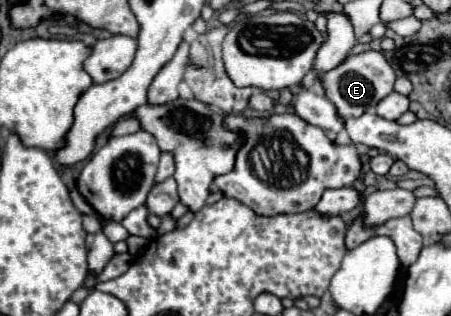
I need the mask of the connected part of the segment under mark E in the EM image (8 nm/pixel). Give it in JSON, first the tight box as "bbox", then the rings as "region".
{"bbox":[320,51,397,117],"region":[[[366,51],[360,55],[348,55],[340,67],[334,67],[320,79],[324,95],[334,103],[340,117],[360,117],[364,113],[372,113],[380,99],[392,93],[397,75],[382,51]]]}

